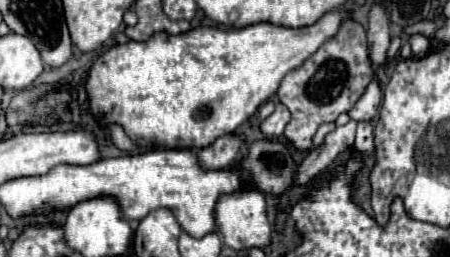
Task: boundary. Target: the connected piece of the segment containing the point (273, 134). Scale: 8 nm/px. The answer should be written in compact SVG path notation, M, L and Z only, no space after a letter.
M278 102L276 110L260 124L260 130L266 138L278 138L278 136L282 136L288 122L290 122L290 110Z

